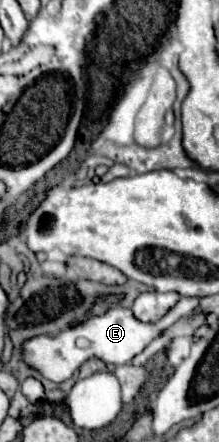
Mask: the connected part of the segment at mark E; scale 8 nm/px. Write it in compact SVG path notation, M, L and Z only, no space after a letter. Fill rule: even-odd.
M183 298L177 302L177 306L169 314L165 314L161 320L157 320L153 324L145 324L145 322L137 320L133 316L131 308L111 306L103 314L87 318L81 324L69 326L69 328L57 332L55 336L37 334L37 336L27 338L21 344L21 358L31 370L37 370L43 378L47 378L55 384L69 380L91 358L99 358L111 366L123 366L123 364L129 364L137 354L141 354L149 346L149 342L155 340L161 332L165 332L171 324L175 324L185 314L191 314L191 310L195 310L197 304L199 304L197 298Z

